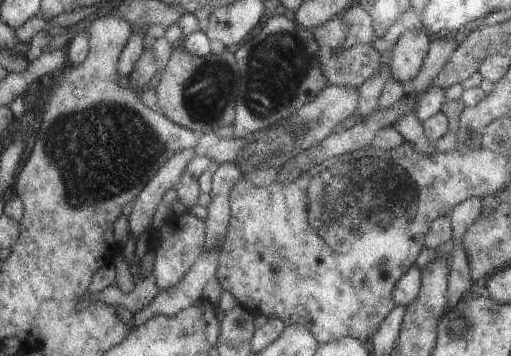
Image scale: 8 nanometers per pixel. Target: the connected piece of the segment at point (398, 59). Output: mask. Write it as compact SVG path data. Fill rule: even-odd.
M405 30L391 48L391 78L407 84L411 82L429 52L429 36L419 30Z

